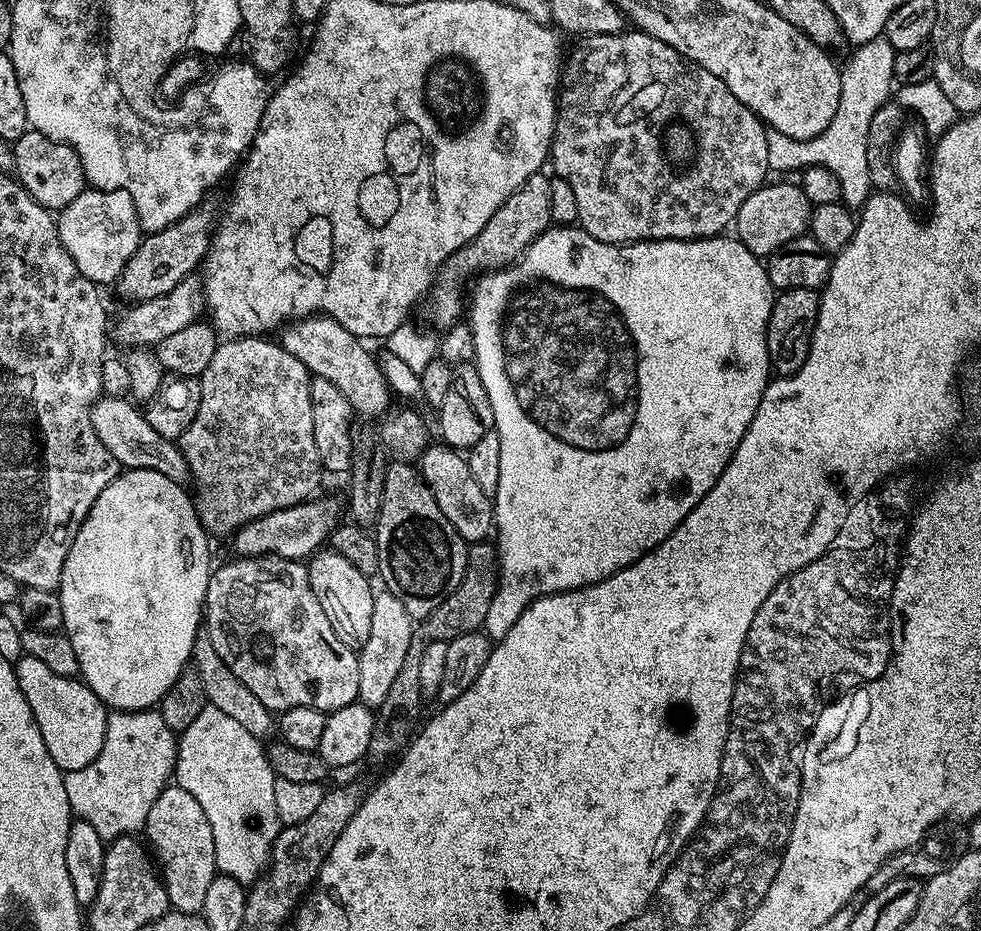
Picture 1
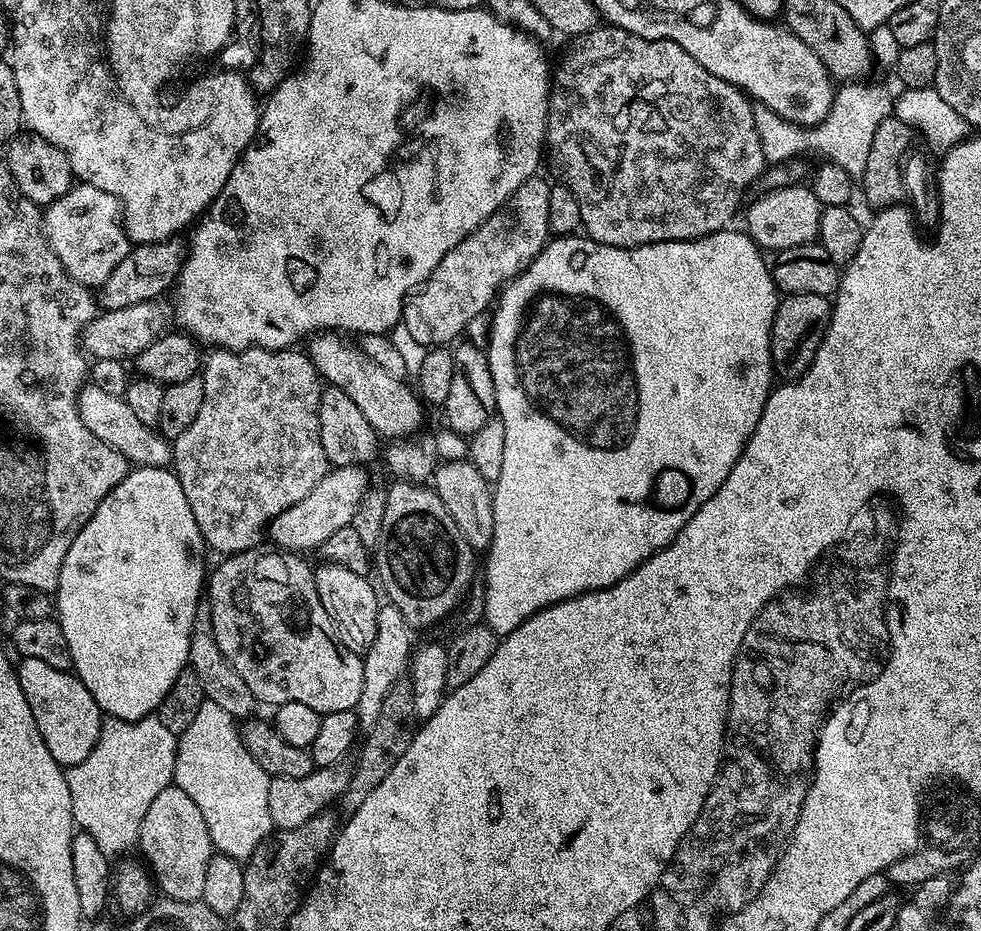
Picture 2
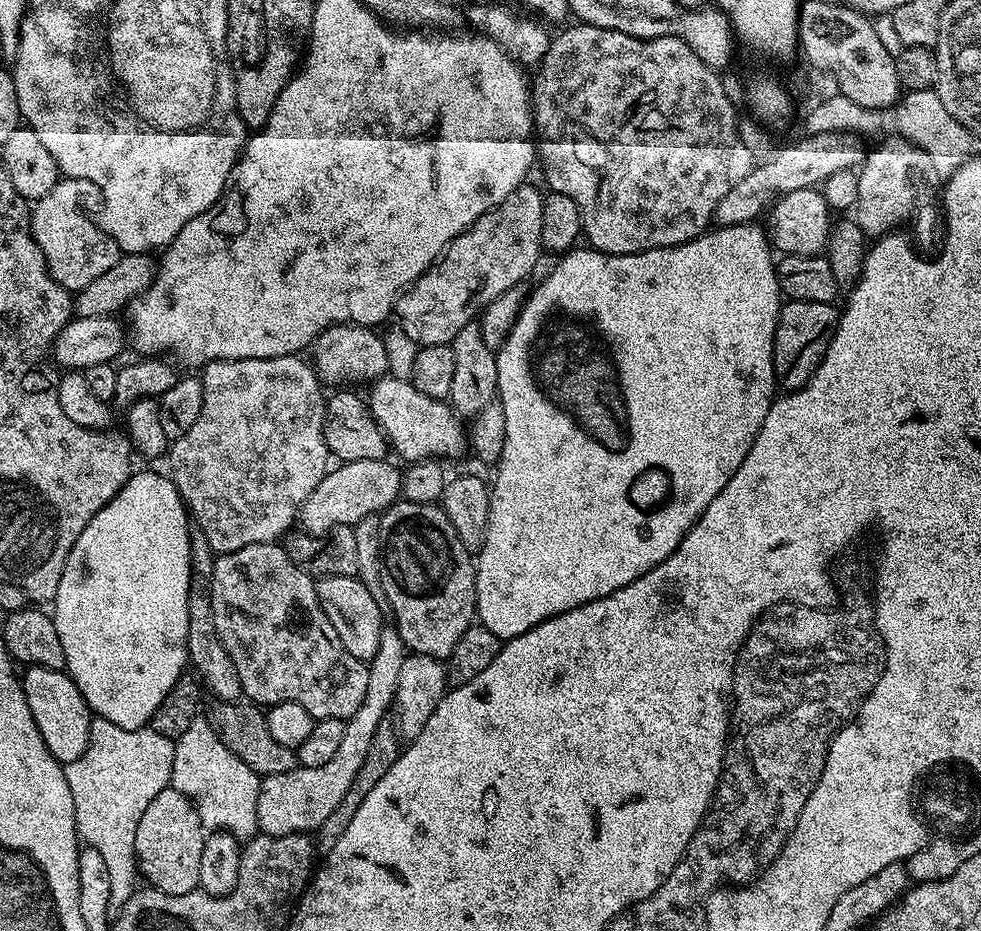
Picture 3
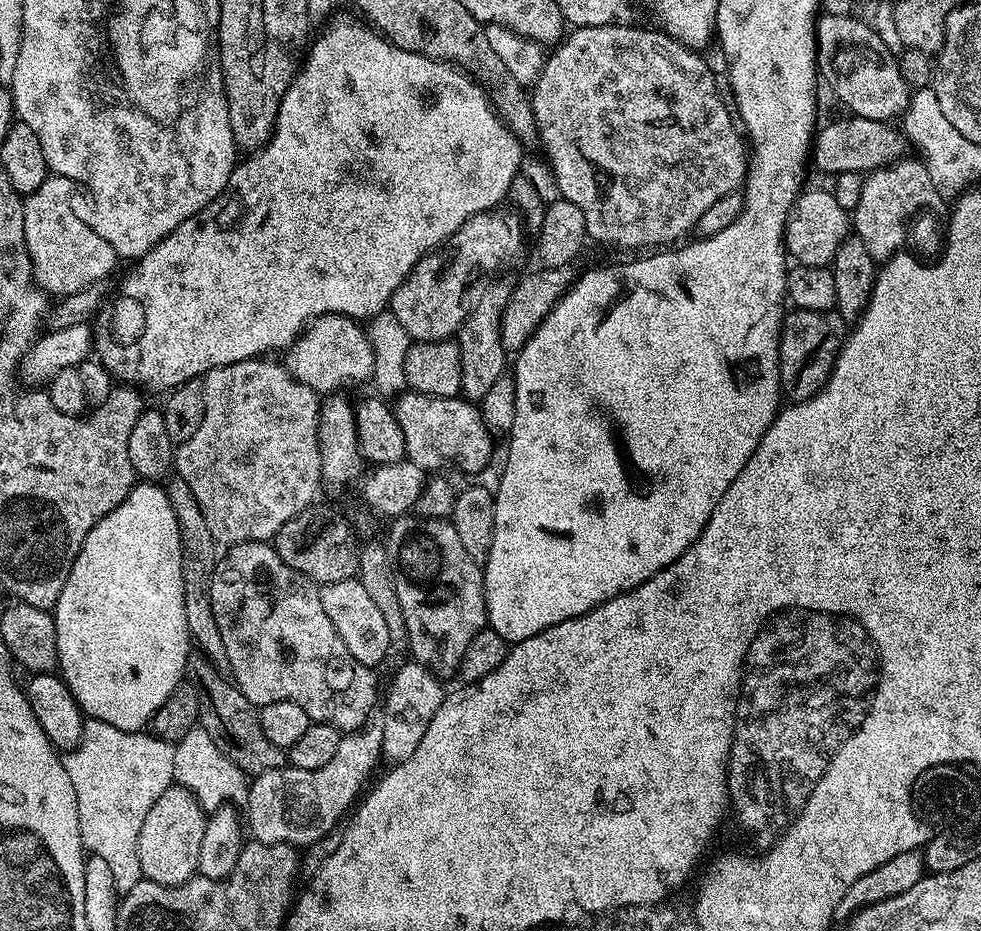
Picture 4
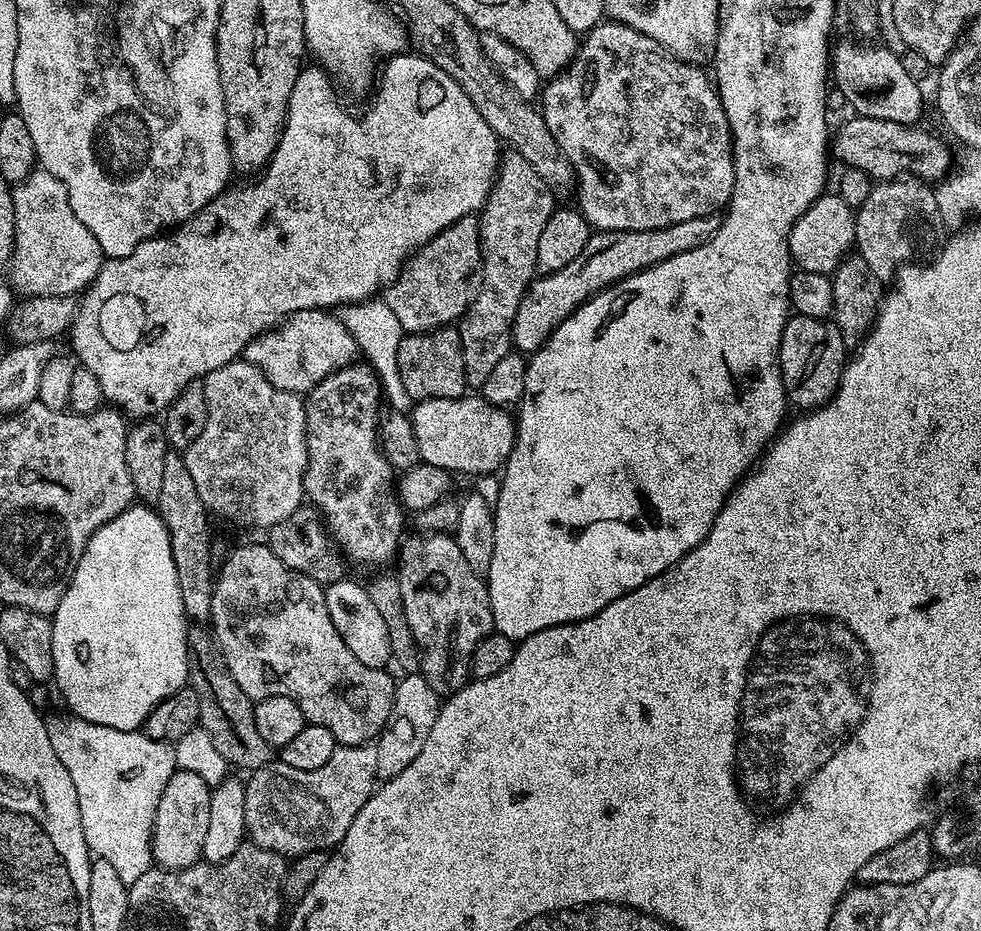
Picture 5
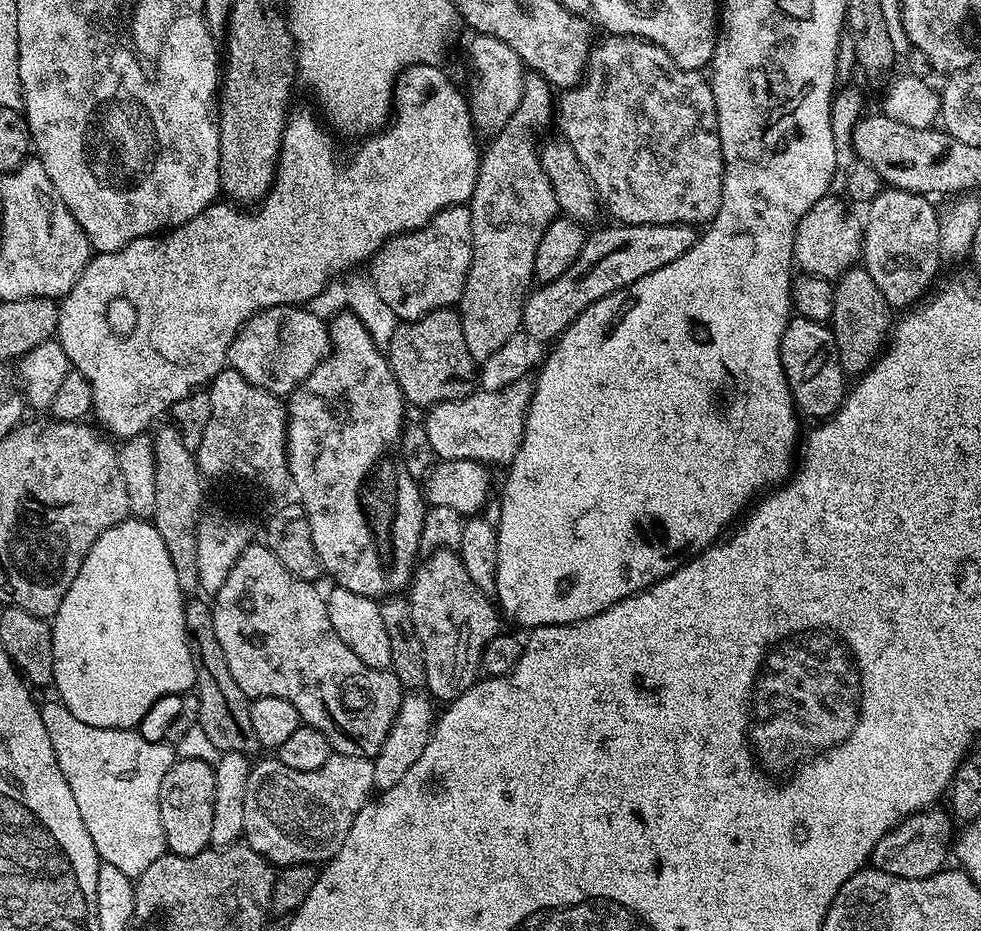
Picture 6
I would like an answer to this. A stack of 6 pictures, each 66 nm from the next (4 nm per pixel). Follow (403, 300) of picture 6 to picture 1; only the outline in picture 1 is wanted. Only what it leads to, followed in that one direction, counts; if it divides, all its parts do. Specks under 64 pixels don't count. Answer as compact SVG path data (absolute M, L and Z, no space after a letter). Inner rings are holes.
M539 171L498 210L494 210L494 218L482 226L482 230L466 246L462 246L446 262L436 274L436 282L430 289L430 301L432 300L432 320L440 327L440 330L453 328L461 319L460 315L466 312L466 288L464 292L464 283L468 279L471 281L477 274L483 274L489 270L499 270L506 264L511 264L513 260L518 259L522 253L534 242L534 238L541 236L544 231L552 224L552 215L550 214L550 186L552 180L544 177L545 173Z

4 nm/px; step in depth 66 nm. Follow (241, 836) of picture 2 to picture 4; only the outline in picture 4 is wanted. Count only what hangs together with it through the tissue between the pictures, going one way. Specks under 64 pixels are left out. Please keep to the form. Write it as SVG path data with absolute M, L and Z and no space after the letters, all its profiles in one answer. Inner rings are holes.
M199 726L192 728L186 738L175 741L174 781L190 790L190 794L194 794L196 801L208 814L216 812L224 804L232 804L236 800L247 801L250 783L245 772L234 766L234 762L230 762L230 758L226 758L226 754L214 746L214 738L210 738L210 734Z

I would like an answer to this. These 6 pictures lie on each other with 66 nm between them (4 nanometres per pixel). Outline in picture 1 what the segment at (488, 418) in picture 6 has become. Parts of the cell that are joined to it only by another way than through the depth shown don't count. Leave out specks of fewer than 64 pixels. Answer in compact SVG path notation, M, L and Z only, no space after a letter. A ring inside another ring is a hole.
M317 314L293 320L279 333L278 343L294 354L294 358L298 358L298 362L302 362L302 366L306 366L313 377L321 376L326 378L326 382L334 382L334 386L342 390L342 398L346 398L353 413L359 417L380 418L389 411L394 396L380 368L379 359L360 345L363 344L361 337L350 334L350 330L346 330L346 326L334 318Z

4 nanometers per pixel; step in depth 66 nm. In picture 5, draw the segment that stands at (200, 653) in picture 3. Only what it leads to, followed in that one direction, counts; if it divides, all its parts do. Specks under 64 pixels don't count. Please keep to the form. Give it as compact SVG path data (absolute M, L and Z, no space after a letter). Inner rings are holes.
M169 454L162 477L162 494L158 501L160 517L164 519L166 530L170 534L170 550L174 554L174 570L178 570L178 594L182 594L184 615L192 622L208 622L212 618L212 589L214 587L214 564L212 568L212 528L208 525L210 513L204 507L202 498L198 498L198 489L186 470L183 455Z

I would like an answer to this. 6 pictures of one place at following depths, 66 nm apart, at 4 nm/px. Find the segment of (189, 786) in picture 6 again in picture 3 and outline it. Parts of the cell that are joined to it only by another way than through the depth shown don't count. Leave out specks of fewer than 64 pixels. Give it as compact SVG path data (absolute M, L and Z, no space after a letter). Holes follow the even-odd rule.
M171 786L164 788L150 806L142 813L142 822L138 822L138 834L134 834L134 850L136 851L136 862L138 872L144 876L151 887L166 894L190 894L199 889L198 866L202 866L202 846L206 829L204 823L198 818L195 806L183 796L178 790Z

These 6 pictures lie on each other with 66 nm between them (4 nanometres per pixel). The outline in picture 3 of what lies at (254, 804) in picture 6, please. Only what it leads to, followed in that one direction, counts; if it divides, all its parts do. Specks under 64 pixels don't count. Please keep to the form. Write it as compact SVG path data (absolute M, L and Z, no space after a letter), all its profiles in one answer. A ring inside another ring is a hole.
M386 626L382 630L382 638L378 642L378 654L374 654L374 658L367 661L366 664L368 681L366 682L364 701L362 706L358 706L358 710L345 723L342 742L335 752L334 758L330 758L330 762L326 762L326 766L318 766L317 768L298 766L286 774L274 774L261 779L258 790L258 822L260 823L259 831L263 835L285 836L295 832L315 833L322 826L322 822L326 822L326 818L330 818L330 813L338 807L338 802L342 802L342 798L346 798L346 790L350 790L350 782L354 782L358 770L362 770L362 762L366 762L366 750L370 750L370 742L374 739L378 724L393 711L396 691L398 690L398 674L402 670L405 655L406 649L399 632L396 631L395 627Z

